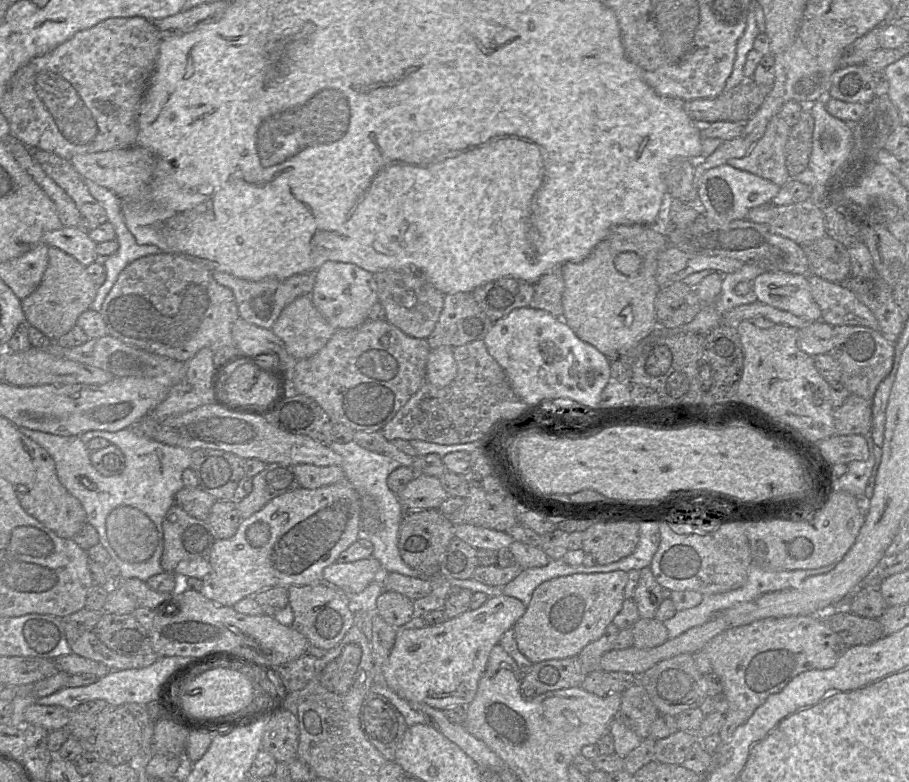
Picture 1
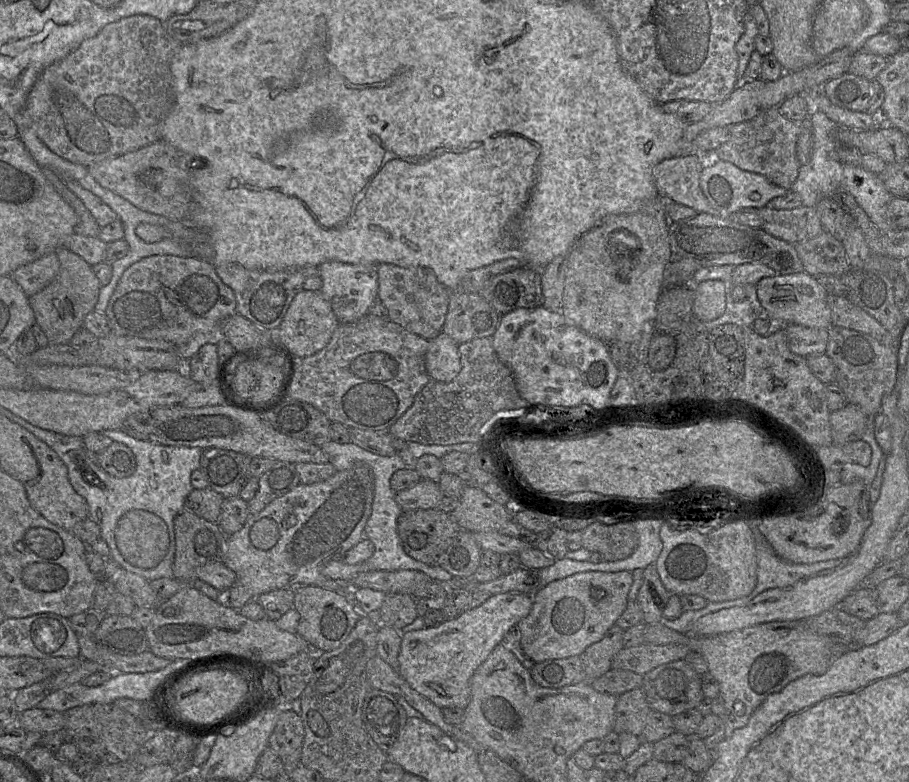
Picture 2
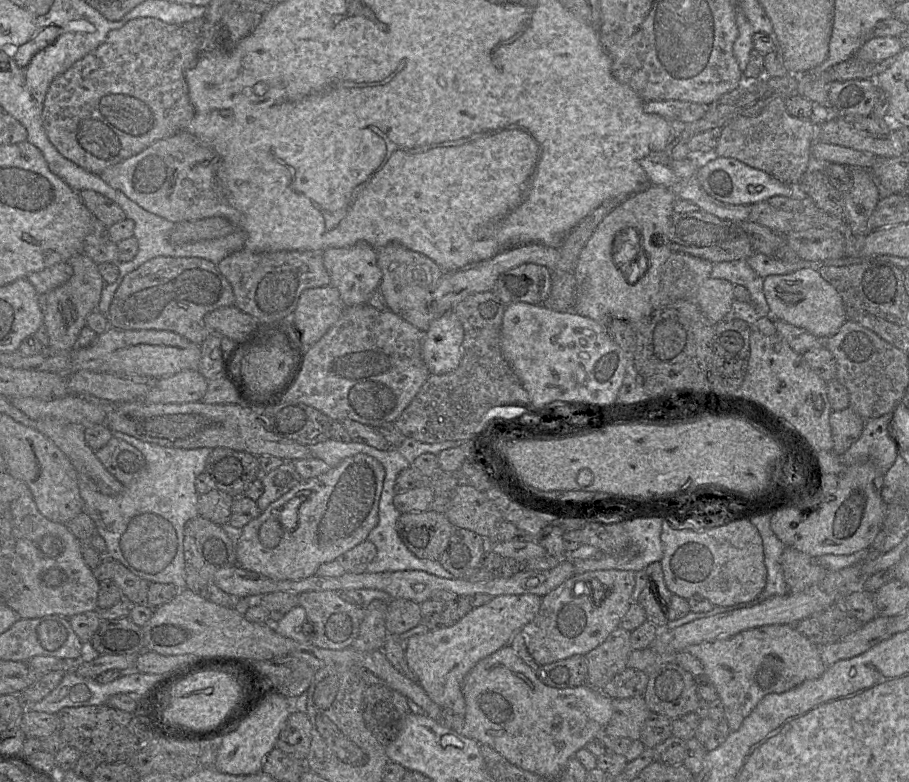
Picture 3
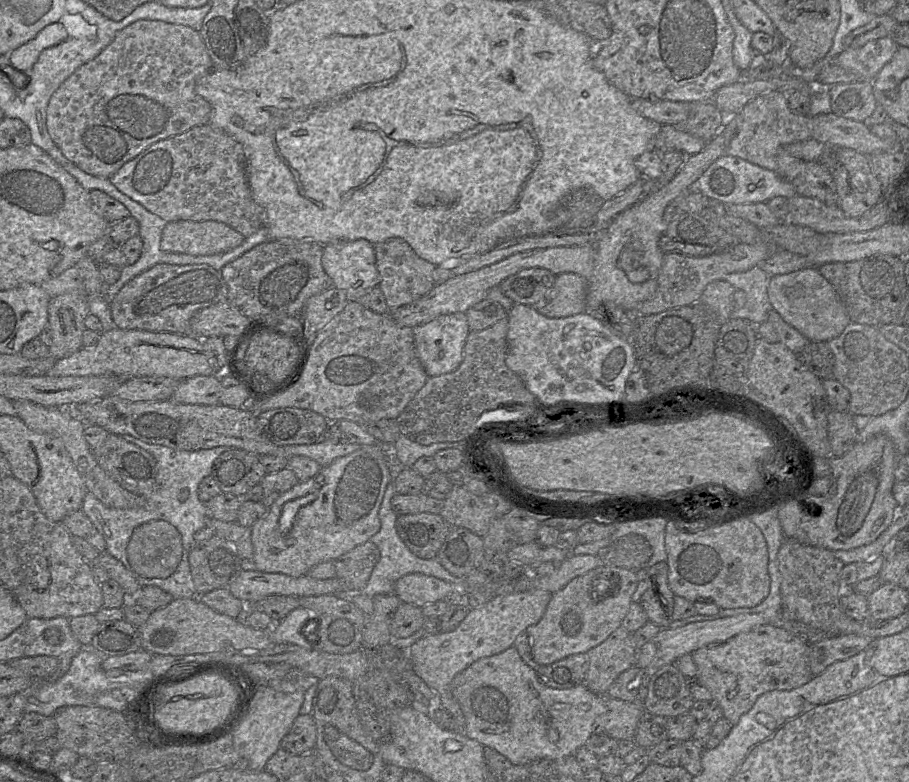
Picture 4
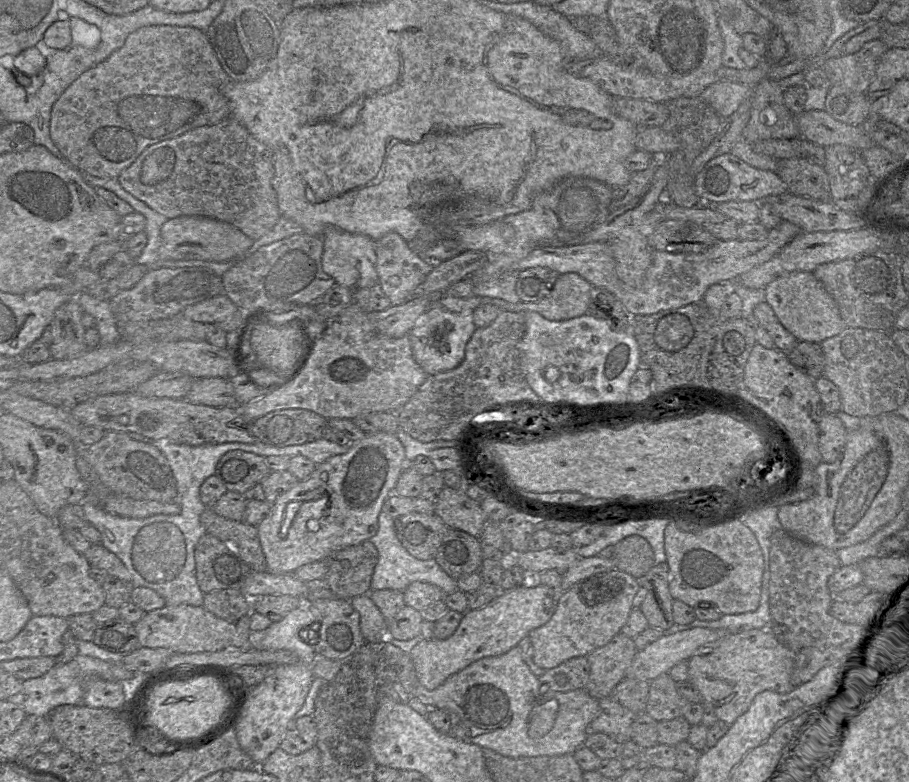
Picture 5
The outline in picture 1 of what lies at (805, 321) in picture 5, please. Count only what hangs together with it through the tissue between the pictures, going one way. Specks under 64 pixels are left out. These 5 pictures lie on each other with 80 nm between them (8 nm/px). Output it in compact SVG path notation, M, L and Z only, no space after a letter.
M769 271L750 283L758 302L812 322L821 320L821 310L812 298L807 275Z

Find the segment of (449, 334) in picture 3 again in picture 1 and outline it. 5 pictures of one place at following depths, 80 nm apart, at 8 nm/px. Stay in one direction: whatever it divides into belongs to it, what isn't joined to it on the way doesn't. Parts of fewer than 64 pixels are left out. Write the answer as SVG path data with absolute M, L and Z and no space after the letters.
M441 346L430 350L426 363L426 382L436 387L446 387L455 379L456 374L453 348Z

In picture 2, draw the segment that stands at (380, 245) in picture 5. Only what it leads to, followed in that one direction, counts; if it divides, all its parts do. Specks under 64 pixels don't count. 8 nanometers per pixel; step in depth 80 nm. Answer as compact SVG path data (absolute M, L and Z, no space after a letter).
M377 264L378 299L388 310L388 319L409 332L432 340L442 332L450 292L428 268Z

